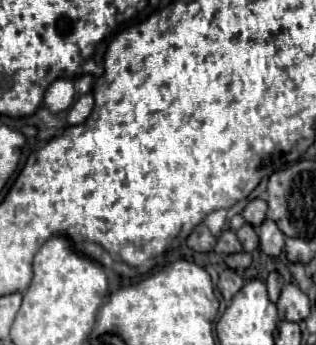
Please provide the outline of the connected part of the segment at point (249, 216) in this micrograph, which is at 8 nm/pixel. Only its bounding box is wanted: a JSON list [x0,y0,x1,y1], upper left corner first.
[243,198,267,228]

